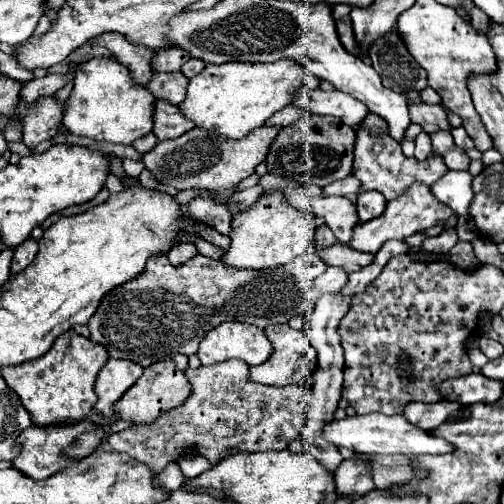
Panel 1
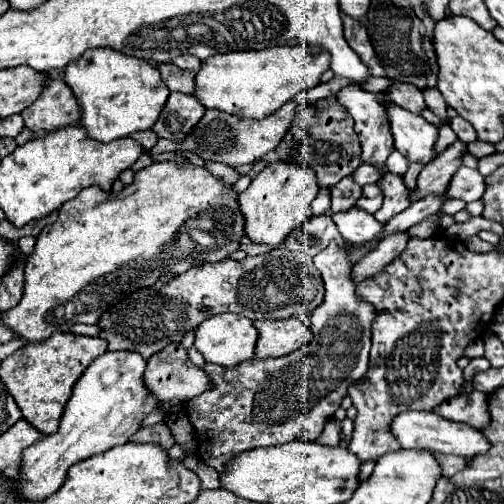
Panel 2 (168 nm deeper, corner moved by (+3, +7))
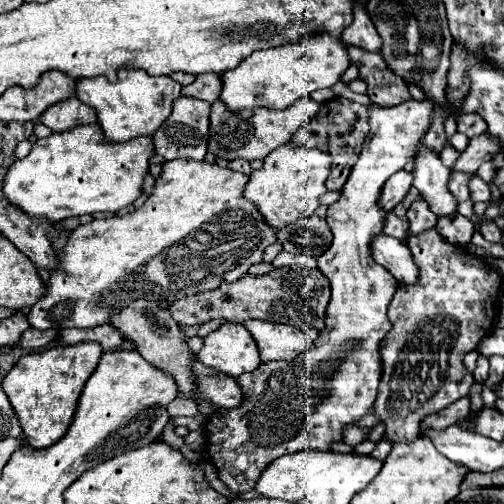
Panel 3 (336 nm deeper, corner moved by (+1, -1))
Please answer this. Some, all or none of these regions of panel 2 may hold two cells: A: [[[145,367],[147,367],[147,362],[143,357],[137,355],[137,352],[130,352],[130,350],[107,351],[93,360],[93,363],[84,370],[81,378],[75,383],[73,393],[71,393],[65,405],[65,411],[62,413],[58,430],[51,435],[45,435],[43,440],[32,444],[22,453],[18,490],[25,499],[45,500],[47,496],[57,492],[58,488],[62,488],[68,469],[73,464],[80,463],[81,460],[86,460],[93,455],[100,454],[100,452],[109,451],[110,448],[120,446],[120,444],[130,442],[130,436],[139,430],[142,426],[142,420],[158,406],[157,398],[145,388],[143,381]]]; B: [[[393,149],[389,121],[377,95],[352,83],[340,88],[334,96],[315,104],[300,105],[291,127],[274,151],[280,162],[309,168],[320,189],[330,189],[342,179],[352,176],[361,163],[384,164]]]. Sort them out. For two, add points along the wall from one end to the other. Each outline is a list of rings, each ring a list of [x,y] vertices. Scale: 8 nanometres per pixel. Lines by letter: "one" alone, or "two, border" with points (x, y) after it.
A: one
B: two, border (334, 96), (335, 100), (353, 120), (353, 127), (360, 141), (360, 160), (362, 162)

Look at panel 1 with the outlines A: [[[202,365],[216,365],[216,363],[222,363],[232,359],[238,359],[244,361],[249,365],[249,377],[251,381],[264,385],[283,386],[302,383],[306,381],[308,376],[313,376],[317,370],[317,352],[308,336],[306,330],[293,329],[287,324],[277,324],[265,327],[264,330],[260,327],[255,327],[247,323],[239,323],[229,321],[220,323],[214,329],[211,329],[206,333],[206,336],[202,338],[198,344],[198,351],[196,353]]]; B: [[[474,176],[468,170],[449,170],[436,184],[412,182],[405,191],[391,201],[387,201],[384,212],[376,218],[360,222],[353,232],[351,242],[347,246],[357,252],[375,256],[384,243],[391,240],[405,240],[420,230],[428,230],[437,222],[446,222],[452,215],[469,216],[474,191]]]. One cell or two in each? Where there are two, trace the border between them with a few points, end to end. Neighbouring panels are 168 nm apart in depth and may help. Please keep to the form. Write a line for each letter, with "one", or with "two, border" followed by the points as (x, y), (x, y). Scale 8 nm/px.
A: two, border (263, 330), (271, 344), (271, 353), (264, 362), (249, 366)
B: two, border (430, 185), (431, 192), (453, 214)

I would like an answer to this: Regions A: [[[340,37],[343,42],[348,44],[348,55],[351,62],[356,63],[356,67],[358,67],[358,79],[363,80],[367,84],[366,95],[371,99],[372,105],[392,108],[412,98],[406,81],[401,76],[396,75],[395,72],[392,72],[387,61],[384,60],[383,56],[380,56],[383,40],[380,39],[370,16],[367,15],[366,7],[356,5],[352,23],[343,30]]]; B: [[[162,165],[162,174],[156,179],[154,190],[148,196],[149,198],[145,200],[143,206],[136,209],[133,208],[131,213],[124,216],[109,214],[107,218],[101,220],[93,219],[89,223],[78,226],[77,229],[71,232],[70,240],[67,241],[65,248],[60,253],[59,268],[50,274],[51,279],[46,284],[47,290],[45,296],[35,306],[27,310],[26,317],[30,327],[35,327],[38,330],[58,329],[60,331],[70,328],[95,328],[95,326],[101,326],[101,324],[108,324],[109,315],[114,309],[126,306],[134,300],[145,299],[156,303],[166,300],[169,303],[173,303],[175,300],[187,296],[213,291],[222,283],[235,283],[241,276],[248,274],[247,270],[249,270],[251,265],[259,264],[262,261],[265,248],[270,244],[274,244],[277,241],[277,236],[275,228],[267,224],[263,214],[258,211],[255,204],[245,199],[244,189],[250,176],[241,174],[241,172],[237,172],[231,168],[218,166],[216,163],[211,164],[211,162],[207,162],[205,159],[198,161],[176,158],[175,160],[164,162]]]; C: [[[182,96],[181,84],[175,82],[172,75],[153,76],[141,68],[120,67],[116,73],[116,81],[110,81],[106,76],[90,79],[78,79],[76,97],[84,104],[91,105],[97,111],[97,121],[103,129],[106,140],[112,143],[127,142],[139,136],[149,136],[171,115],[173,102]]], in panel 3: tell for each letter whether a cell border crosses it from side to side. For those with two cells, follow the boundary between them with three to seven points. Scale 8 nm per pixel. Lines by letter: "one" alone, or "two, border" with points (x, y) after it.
A: two, border (348, 45), (364, 49), (379, 53)
B: one
C: one

